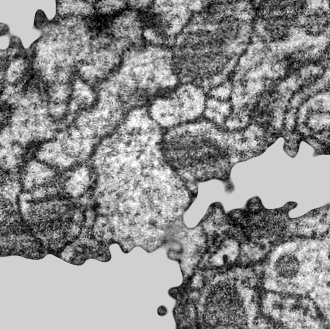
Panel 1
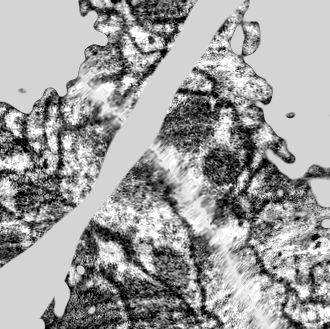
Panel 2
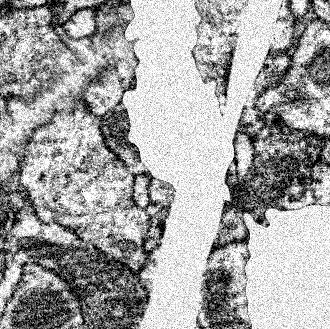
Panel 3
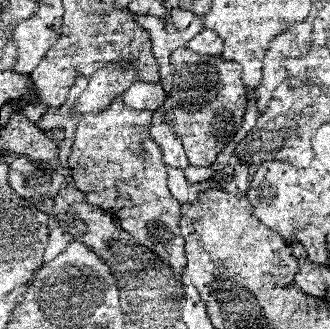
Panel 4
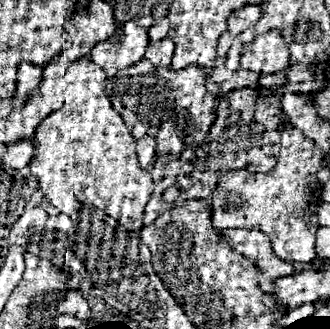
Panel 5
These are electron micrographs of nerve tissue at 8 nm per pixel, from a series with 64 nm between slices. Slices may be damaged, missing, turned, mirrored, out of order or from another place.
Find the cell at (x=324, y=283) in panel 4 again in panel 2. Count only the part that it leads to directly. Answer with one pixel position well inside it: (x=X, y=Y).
(x=314, y=316)

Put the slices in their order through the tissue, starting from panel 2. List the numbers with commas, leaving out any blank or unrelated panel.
2, 4, 3, 5, 1

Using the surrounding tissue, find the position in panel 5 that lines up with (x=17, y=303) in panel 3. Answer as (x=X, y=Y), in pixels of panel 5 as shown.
(x=21, y=292)

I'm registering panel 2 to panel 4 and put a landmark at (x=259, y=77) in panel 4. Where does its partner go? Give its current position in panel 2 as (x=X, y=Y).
(x=252, y=120)

